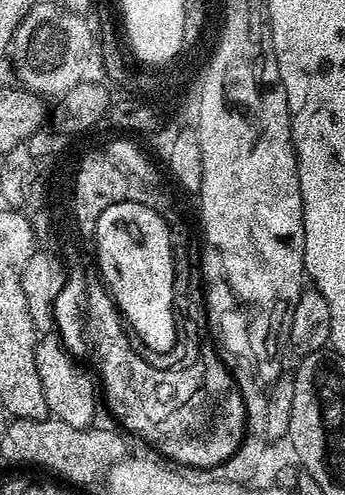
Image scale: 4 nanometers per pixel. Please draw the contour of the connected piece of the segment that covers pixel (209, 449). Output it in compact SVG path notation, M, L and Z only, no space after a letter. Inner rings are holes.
M80 254L69 256L62 290L58 298L54 298L54 331L73 354L85 350L88 336L92 339L92 352L96 355L96 368L100 371L98 380L102 385L102 400L116 415L117 422L121 424L119 427L125 433L139 430L161 452L159 455L165 461L188 470L211 470L229 460L244 441L246 422L242 394L229 365L223 359L216 364L216 396L212 396L212 400L208 400L208 396L204 396L204 400L192 400L192 408L180 408L180 412L176 412L176 416L168 416L164 424L148 424L148 420L166 416L190 396L198 382L198 372L188 370L184 374L174 374L174 365L171 364L170 374L166 374L166 370L162 370L162 362L166 360L166 354L174 354L174 349L146 351L138 338L136 324L132 324L132 316L124 312L120 296L116 296L116 288L112 288L112 280L108 280L108 272L104 272L104 260L94 260L92 281L88 284L88 276L84 273L85 257ZM87 296L88 332L84 329L84 299Z

